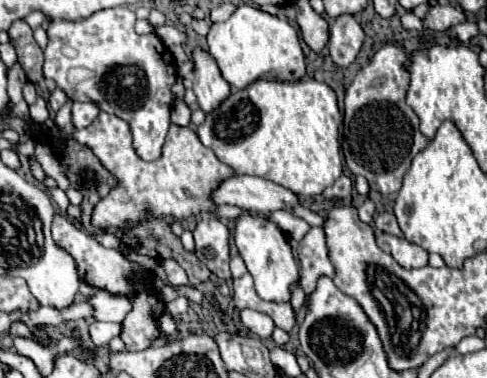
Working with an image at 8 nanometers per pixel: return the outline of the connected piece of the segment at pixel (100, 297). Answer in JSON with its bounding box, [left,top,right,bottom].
[87,291,131,323]

